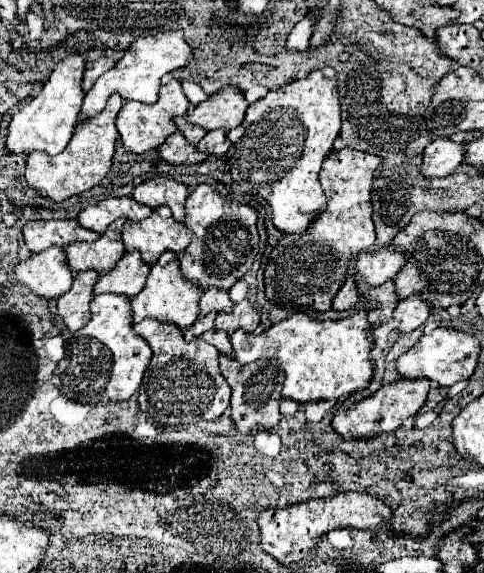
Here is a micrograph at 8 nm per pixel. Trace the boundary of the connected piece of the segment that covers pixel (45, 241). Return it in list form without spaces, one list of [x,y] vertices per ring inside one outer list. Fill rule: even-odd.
[[[77,219],[59,221],[31,221],[23,227],[23,239],[29,251],[39,253],[51,245],[67,247],[73,241],[95,241],[99,233],[89,231],[77,223]]]

